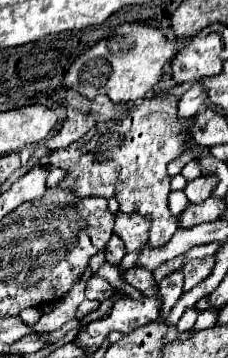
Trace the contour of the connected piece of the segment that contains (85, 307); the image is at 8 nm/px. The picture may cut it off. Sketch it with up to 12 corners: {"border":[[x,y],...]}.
{"border":[[82,301],[74,319],[82,321],[90,311],[100,309],[96,301]]}

